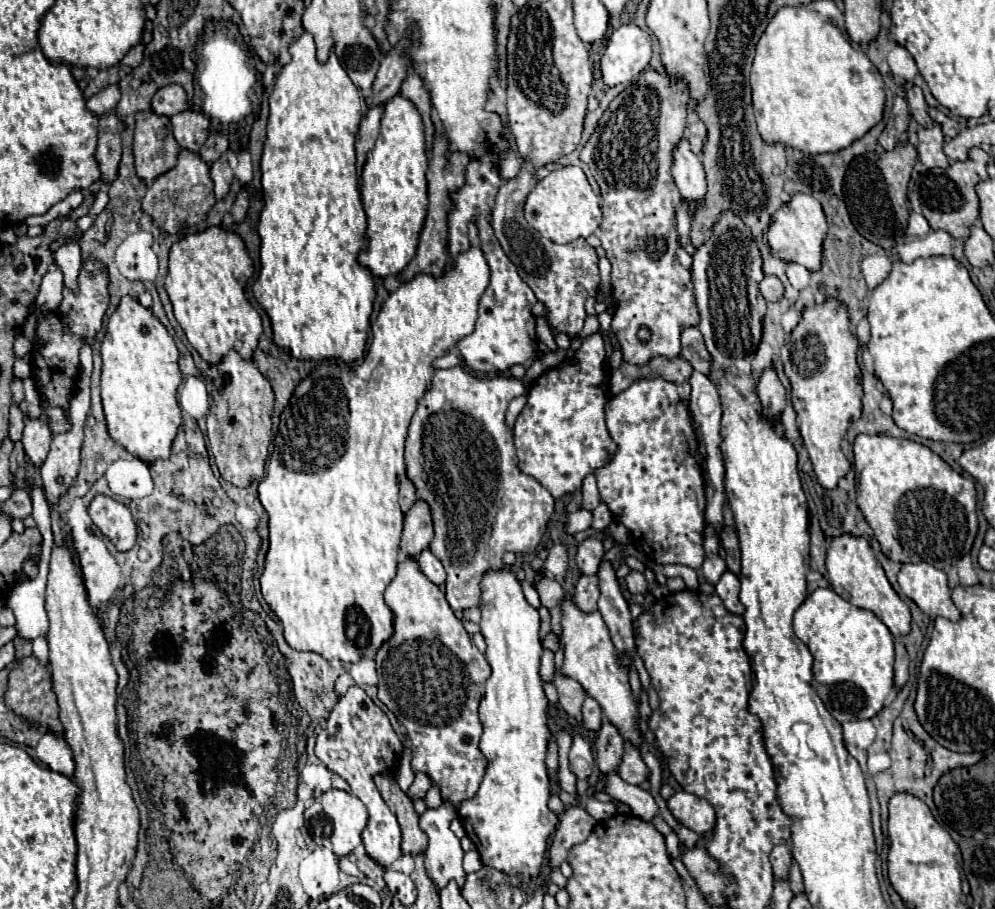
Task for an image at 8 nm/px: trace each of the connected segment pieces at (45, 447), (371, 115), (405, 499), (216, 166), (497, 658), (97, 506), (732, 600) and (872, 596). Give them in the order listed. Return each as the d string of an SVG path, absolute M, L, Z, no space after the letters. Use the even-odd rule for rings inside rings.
M28 417L24 435L22 435L22 445L24 445L24 451L30 459L30 463L42 465L42 461L46 459L46 455L50 451L50 443L52 443L50 423L40 417L38 419Z
M382 107L370 109L366 117L360 123L360 131L356 135L356 171L358 171L358 181L362 175L362 167L366 161L366 153L372 149L376 143L378 131L380 131L380 117L382 117Z
M404 473L402 475L402 481L400 481L400 507L404 509L404 513L412 507L416 499L416 489L414 489L414 483L408 479L408 475Z
M230 149L224 151L220 155L220 159L216 159L210 165L210 177L214 181L216 199L222 199L228 193L230 183L234 181L234 167L236 167L236 153L230 151Z
M510 567L488 569L480 579L480 633L486 641L486 659L492 667L490 677L486 679L486 691L480 699L480 721L482 721L482 737L480 751L486 757L486 775L480 783L478 793L472 799L466 799L458 807L458 819L466 829L466 835L476 845L482 865L502 871L504 875L520 875L524 883L532 883L538 877L540 867L546 857L548 839L558 825L556 813L548 807L550 799L550 779L546 771L546 753L548 741L552 737L548 727L548 699L544 695L544 681L540 675L540 615L526 601L520 581L516 579Z
M98 493L90 507L88 513L94 521L94 525L100 529L102 535L106 535L118 551L128 551L136 543L136 523L132 519L132 513L128 505L122 501Z
M724 571L720 581L716 583L716 593L720 595L720 599L724 601L726 609L730 613L744 613L744 605L738 601L738 593L740 593L740 581L732 571Z
M856 535L834 537L826 553L826 569L828 569L828 579L832 589L854 607L872 611L890 629L894 637L906 635L910 631L910 609L906 603L902 603L902 599L888 583L886 573L882 565L876 561L868 539Z

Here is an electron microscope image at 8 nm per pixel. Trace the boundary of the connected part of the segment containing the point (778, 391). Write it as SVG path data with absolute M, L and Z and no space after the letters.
M770 365L768 369L764 369L758 381L758 399L762 403L762 415L776 419L784 409L784 395L786 391L776 375L776 367Z

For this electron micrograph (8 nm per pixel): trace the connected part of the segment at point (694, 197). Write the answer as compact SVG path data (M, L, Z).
M684 137L676 143L674 155L672 155L672 177L674 177L682 197L690 205L702 203L702 197L706 193L704 167L698 161L698 157L690 151L688 141Z

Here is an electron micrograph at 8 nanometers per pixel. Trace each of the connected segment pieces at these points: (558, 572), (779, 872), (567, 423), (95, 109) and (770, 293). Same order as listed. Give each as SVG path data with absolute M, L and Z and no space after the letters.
M554 545L544 561L544 575L546 579L552 579L552 581L558 581L562 583L564 581L564 575L566 575L566 567L568 567L568 553L566 553L566 547L564 545Z
M776 845L770 853L770 863L776 879L786 879L788 877L788 867L790 867L790 849L786 845Z
M592 333L582 341L582 347L576 349L574 359L566 359L566 361L558 363L556 367L542 373L530 385L528 401L526 401L524 409L520 411L520 415L516 419L516 427L514 427L514 445L516 445L518 467L524 475L534 477L542 487L546 487L554 499L576 493L576 489L582 489L584 477L594 473L596 469L608 465L618 449L618 445L612 441L608 427L606 427L604 407L610 399L608 381L610 381L610 369L606 367L604 339L600 333Z
M110 85L106 89L102 89L100 93L92 95L86 105L88 105L88 111L92 111L94 115L98 117L104 117L104 113L112 113L118 105L118 99L120 99L120 91L118 91L118 85Z
M768 275L768 277L764 277L764 281L760 283L760 293L764 295L766 301L778 301L778 299L782 299L784 287L782 287L780 279Z

